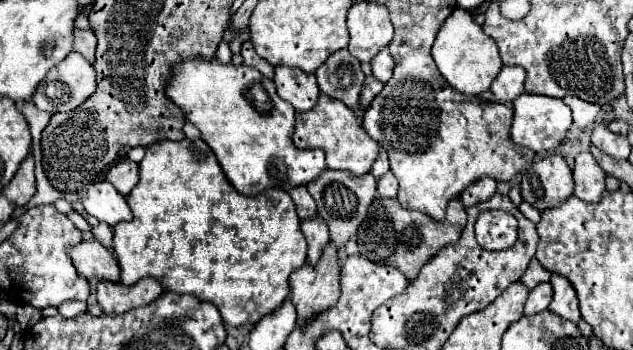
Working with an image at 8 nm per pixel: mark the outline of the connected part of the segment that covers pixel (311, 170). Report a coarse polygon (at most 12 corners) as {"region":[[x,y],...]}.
{"region":[[181,63],[167,97],[239,193],[319,179],[253,67]]}

